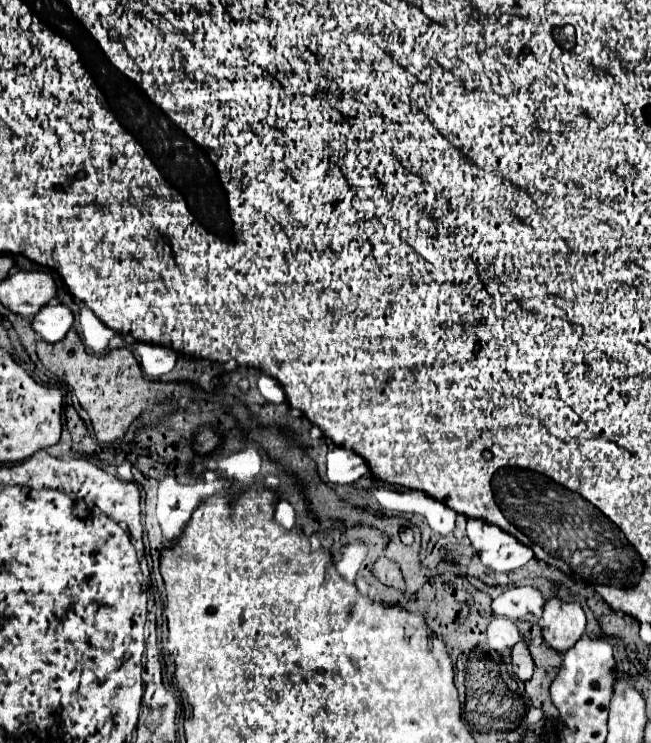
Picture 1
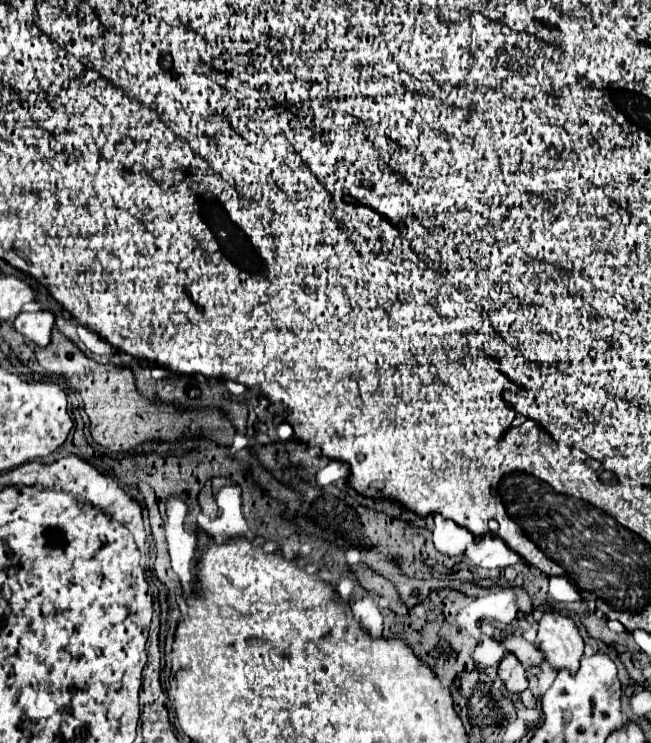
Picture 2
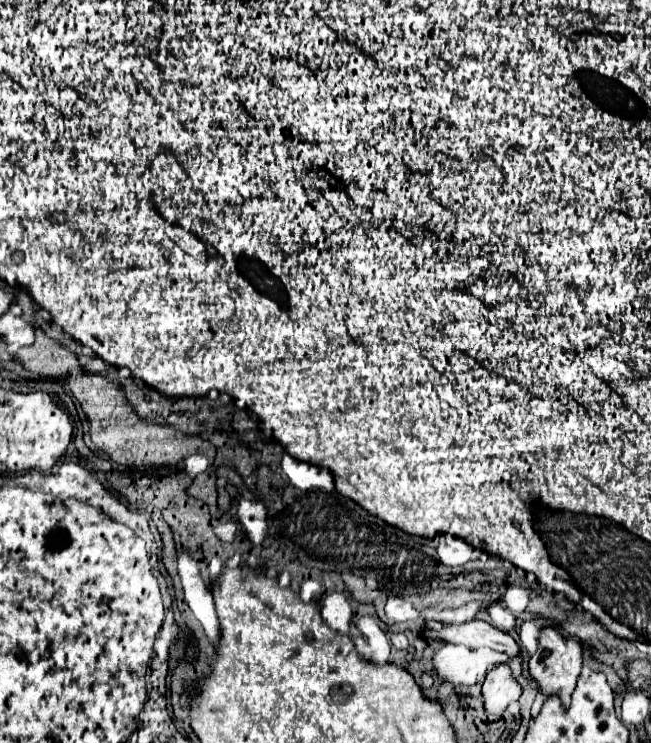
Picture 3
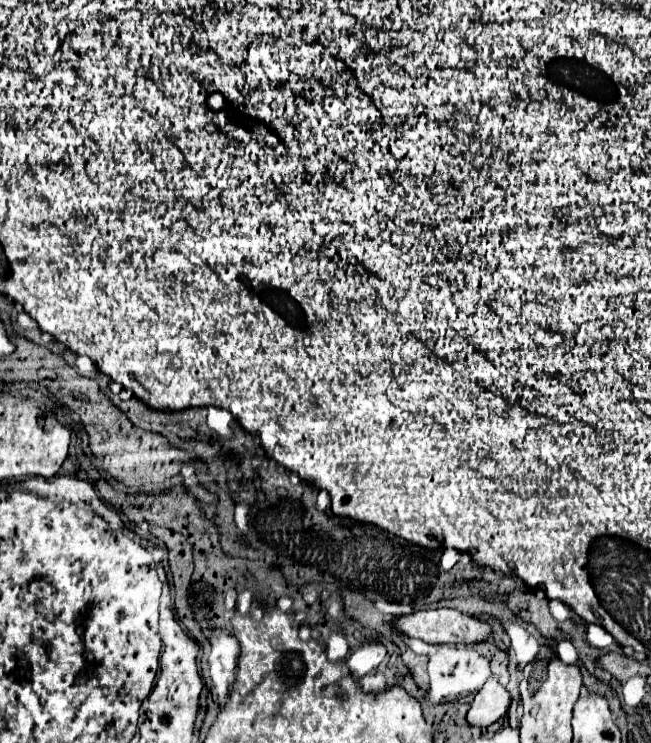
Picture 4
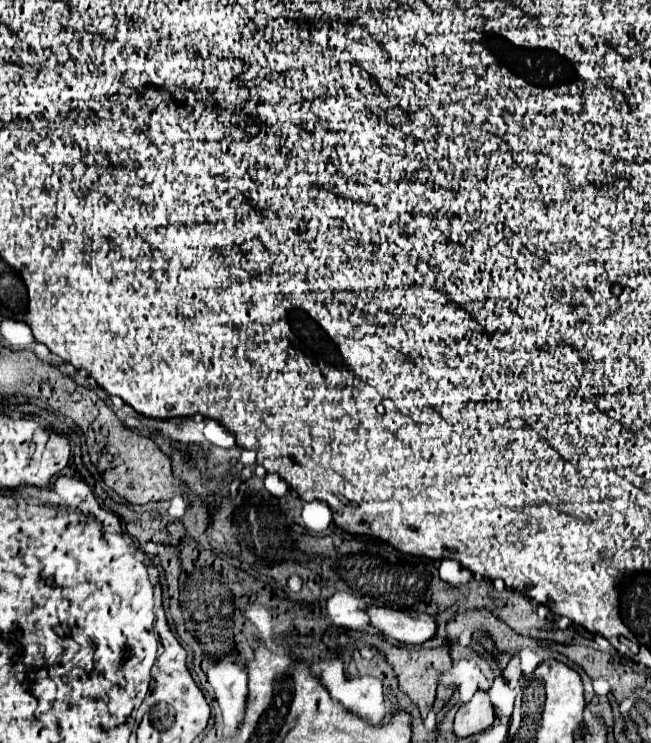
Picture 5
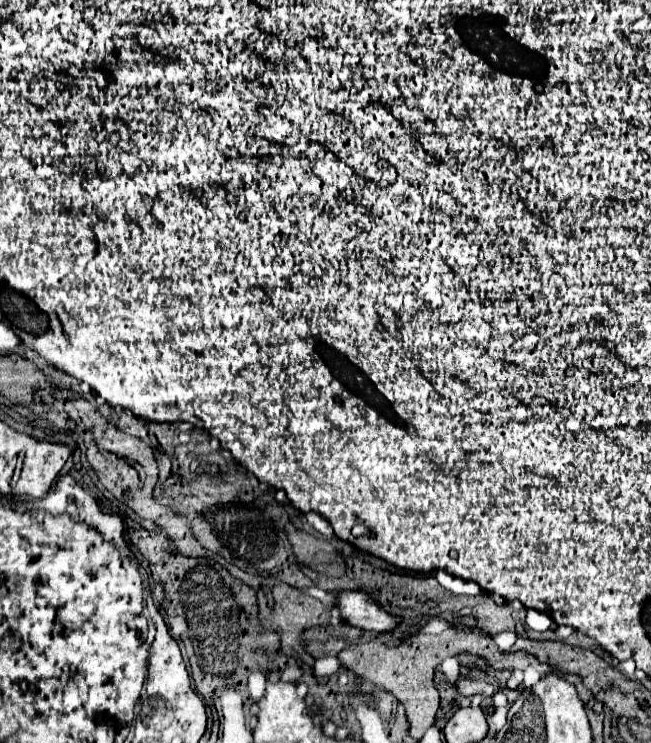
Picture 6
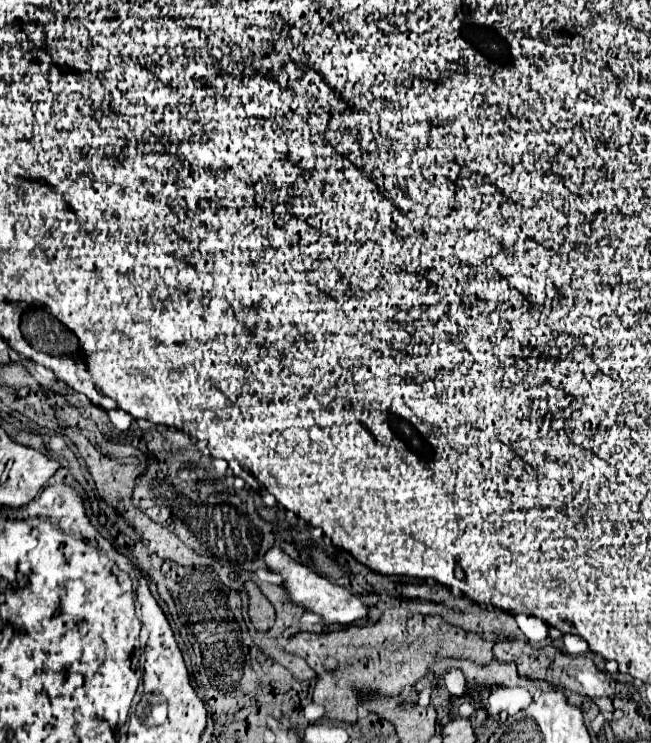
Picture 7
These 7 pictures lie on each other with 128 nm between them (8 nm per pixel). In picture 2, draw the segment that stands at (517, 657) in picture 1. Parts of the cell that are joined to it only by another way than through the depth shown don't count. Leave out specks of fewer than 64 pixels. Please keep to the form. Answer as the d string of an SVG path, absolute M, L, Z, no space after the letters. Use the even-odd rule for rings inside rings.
M506 654L498 666L498 678L510 694L522 694L528 688L526 670L514 654Z

